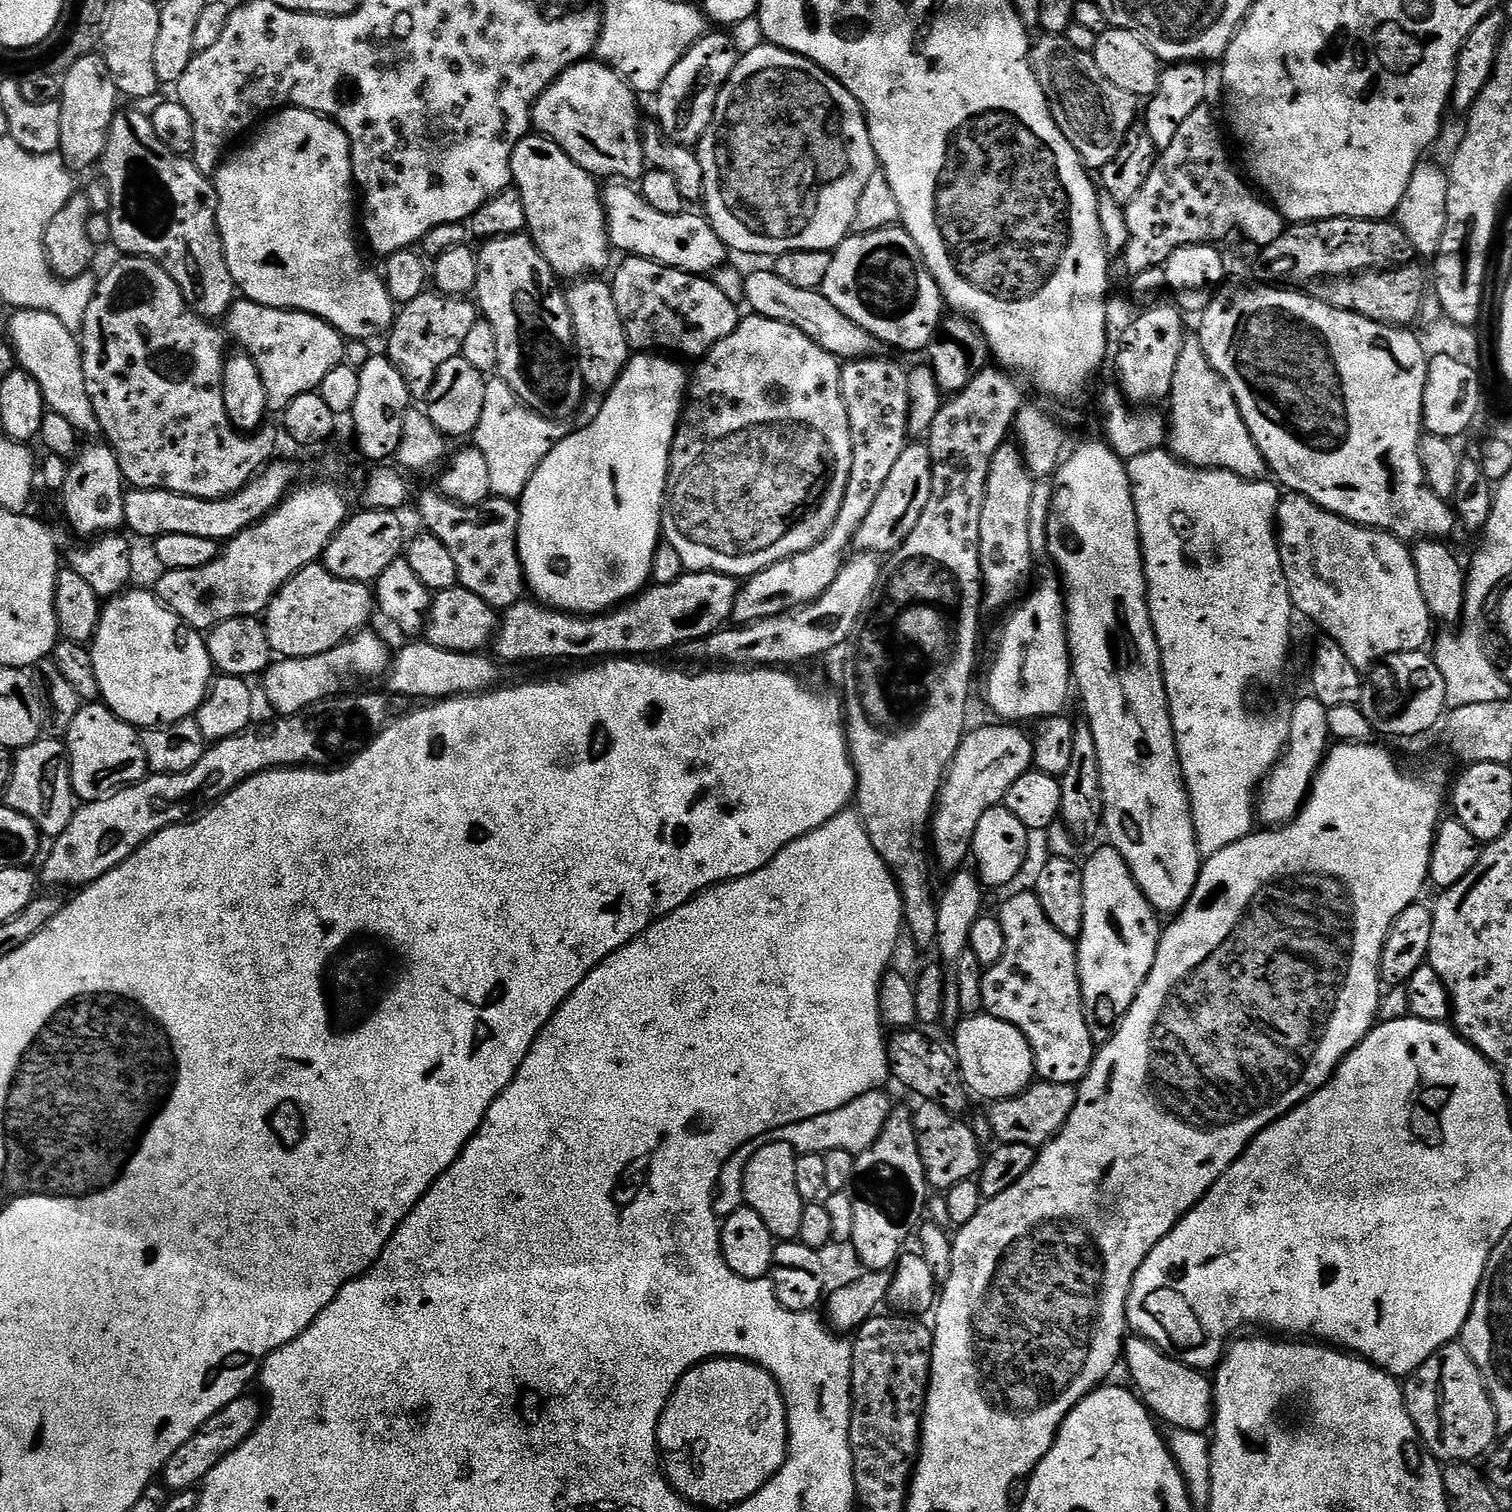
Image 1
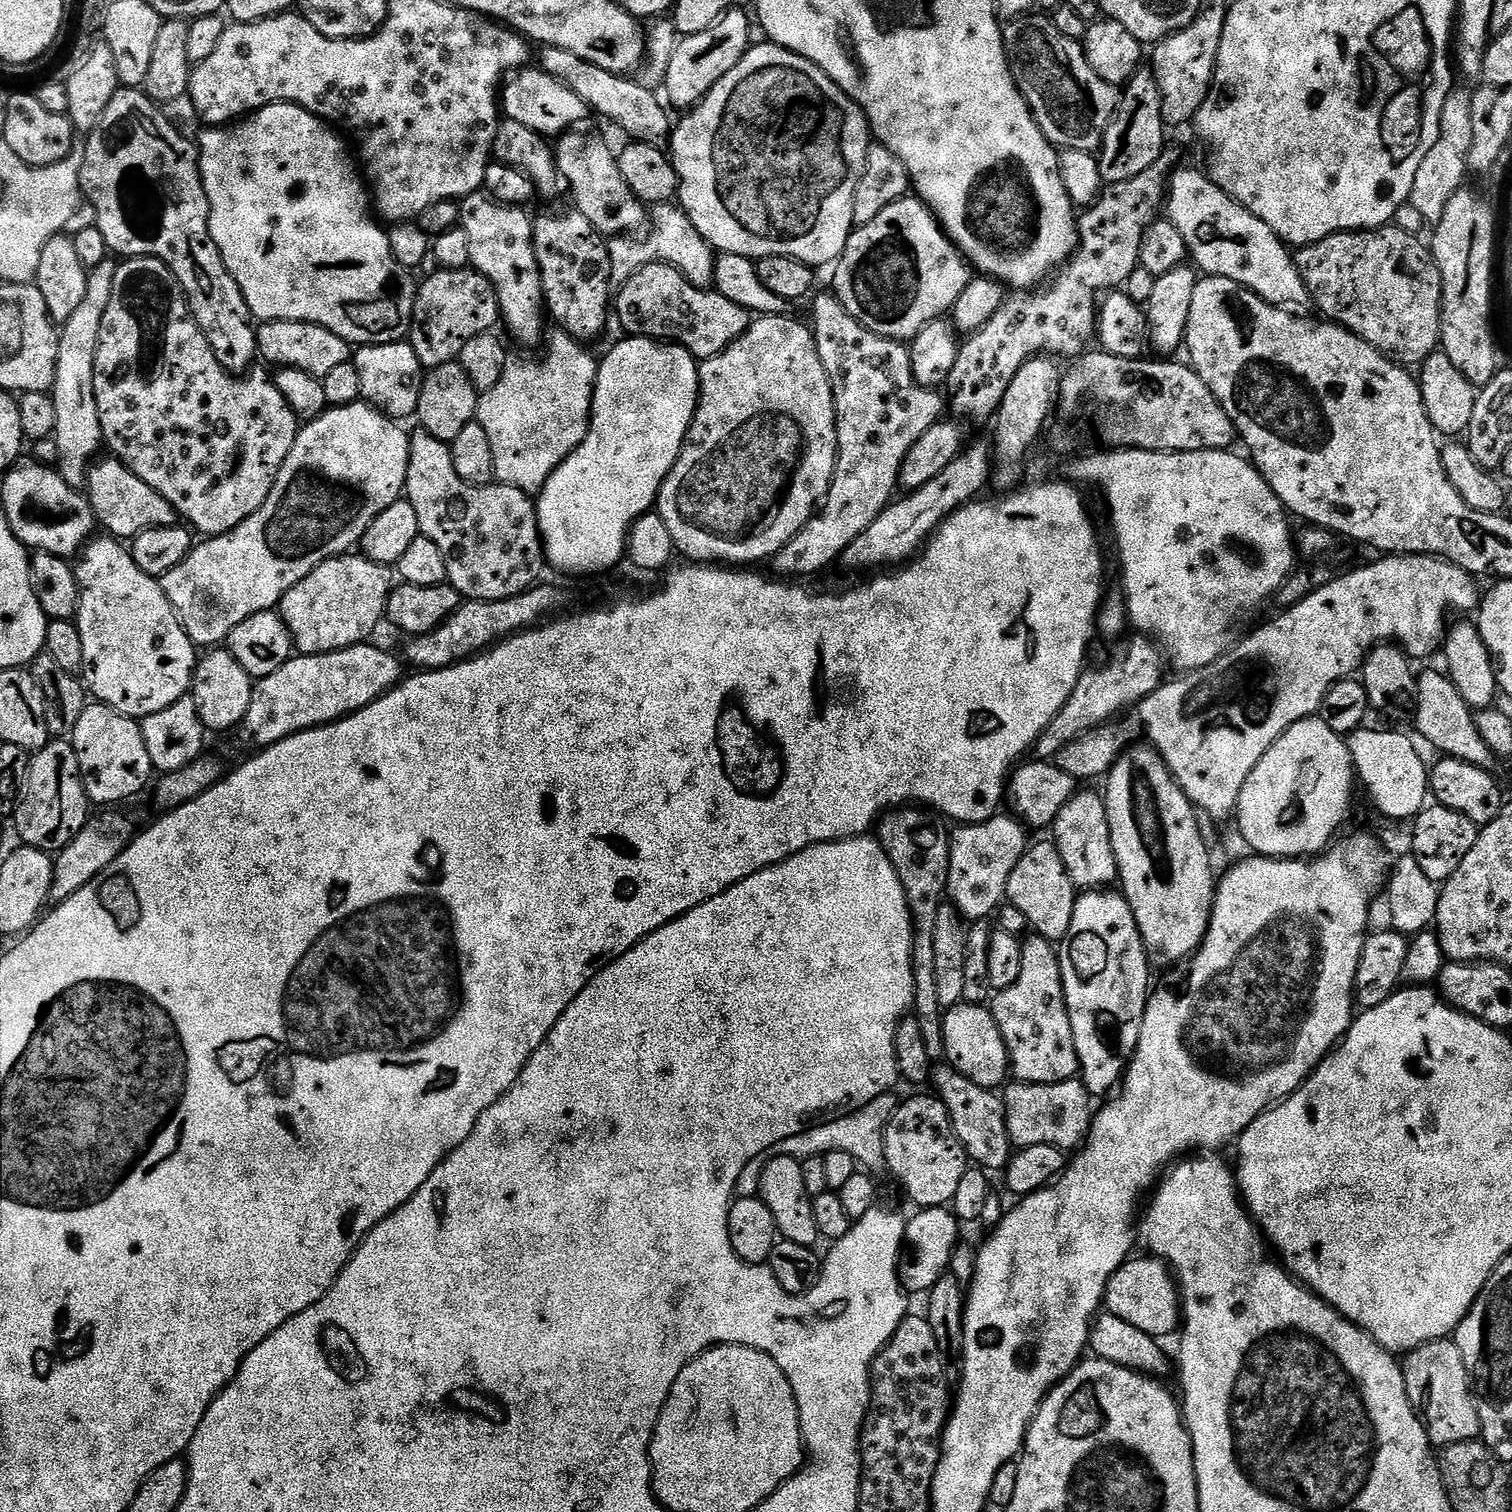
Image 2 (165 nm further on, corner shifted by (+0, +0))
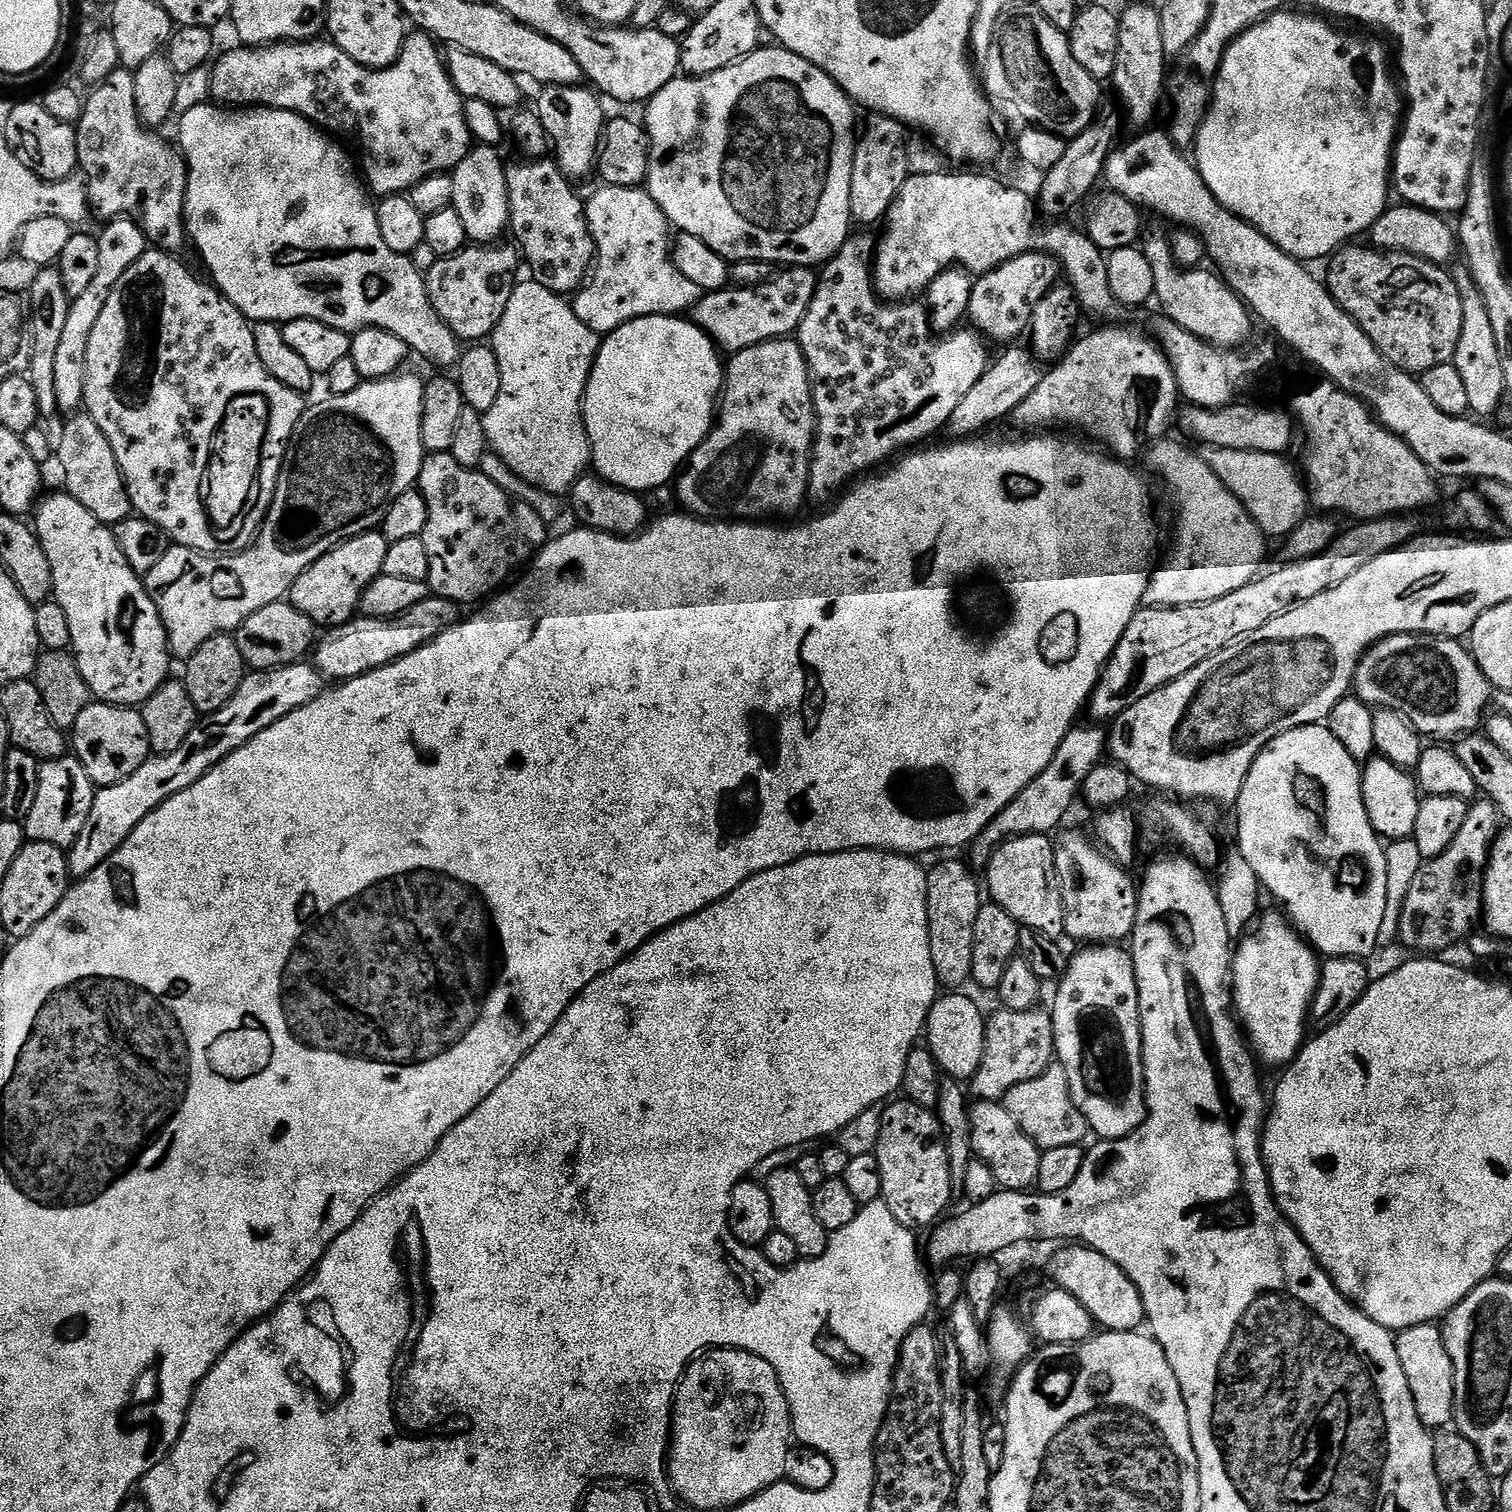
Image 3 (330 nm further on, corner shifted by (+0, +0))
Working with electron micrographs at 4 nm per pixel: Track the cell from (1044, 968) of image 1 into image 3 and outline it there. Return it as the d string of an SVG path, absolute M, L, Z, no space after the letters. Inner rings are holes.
M1037 1006L1030 1010L1004 1008L999 1011L987 1017L982 1066L978 1066L970 1081L970 1092L976 1100L1003 1101L1014 1086L1038 1078L1038 1074L1045 1072L1056 1060L1054 1022L1047 1007Z

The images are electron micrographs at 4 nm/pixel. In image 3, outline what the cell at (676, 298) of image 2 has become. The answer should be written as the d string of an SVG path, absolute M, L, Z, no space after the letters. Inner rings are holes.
M788 266L777 271L771 282L751 286L729 286L720 292L701 295L696 307L691 309L690 319L711 338L716 347L724 354L735 354L750 346L758 346L762 342L782 340L799 332L802 318L806 318L806 310L810 310L817 279L818 272L815 267Z

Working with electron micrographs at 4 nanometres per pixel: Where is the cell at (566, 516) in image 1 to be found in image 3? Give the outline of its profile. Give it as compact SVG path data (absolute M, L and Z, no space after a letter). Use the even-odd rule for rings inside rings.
M679 315L643 316L626 322L618 330L607 333L603 337L600 353L596 356L584 391L584 425L592 443L592 464L595 471L609 483L639 494L647 494L651 488L660 488L668 479L671 481L687 465L692 451L707 438L714 427L714 421L718 416L718 401L721 399L726 379L726 364L720 359L722 353L711 338L698 325L692 323L691 319L681 318Z

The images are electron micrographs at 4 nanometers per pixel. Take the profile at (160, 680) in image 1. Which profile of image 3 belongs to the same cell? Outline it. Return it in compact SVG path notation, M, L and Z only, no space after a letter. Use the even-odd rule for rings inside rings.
M59 490L53 496L45 495L34 508L34 531L42 542L42 550L46 550L46 558L50 561L50 574L54 574L52 595L62 606L70 626L70 649L78 662L78 670L82 670L82 678L86 678L86 686L90 686L93 697L102 704L118 704L121 706L142 706L169 679L174 657L168 647L168 635L164 629L162 618L158 614L158 606L150 598L144 588L143 579L126 562L126 554L116 541L116 533L109 525L103 524L82 502Z

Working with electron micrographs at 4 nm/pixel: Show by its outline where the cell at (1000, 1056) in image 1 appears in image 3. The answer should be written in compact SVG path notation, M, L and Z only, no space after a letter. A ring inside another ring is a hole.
M944 994L934 1002L926 1025L926 1046L932 1051L936 1064L945 1076L959 1082L971 1081L982 1066L986 1050L986 1012L964 994Z

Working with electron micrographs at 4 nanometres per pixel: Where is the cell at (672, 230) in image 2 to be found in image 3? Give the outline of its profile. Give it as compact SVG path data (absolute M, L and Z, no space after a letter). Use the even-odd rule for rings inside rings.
M613 184L600 186L592 197L587 197L586 211L588 225L596 243L596 258L590 279L575 293L571 306L578 318L582 318L586 326L590 326L590 330L607 334L618 330L626 322L643 316L674 316L696 307L702 295L700 287L690 282L690 278L686 278L686 274L682 274L682 270L678 270L678 266L672 261L668 219L666 214L662 214L658 202L654 202L654 198L648 193L647 187L627 188Z

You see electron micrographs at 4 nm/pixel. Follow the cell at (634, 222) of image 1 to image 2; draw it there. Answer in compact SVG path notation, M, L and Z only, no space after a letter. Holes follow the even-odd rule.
M569 130L555 141L556 171L572 191L575 211L582 214L606 238L632 234L635 228L646 224L646 205L626 186L622 179L620 162L615 151L611 152L596 136L587 136L584 130Z

